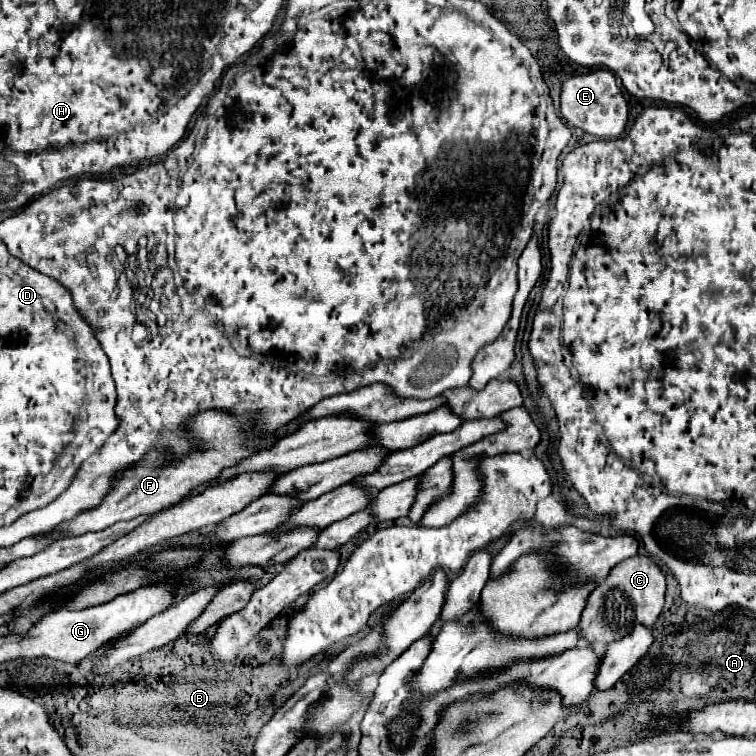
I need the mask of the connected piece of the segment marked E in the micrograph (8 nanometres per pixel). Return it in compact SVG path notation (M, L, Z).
M594 69L586 75L574 75L562 83L560 93L560 113L564 121L572 127L580 127L596 137L620 137L628 123L628 105L622 91L616 85L612 71Z

